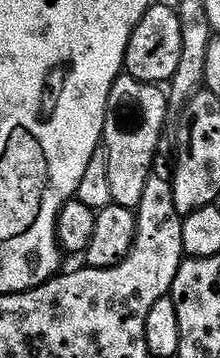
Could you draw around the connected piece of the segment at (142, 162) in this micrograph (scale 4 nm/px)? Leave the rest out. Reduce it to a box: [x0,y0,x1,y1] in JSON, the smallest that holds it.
[101,74,169,210]

